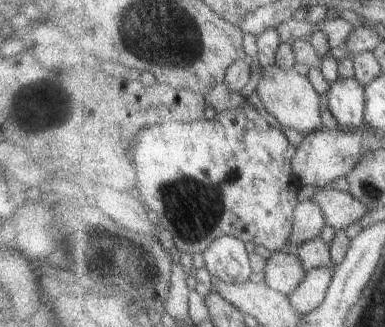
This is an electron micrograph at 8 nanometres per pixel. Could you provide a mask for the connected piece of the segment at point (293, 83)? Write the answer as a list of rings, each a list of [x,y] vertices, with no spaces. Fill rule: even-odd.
[[[274,63],[267,68],[262,67],[256,92],[265,110],[283,128],[293,129],[304,137],[315,133],[317,129],[323,128],[321,126],[321,98],[319,98],[317,90],[313,88],[313,84],[309,82],[308,76],[297,74],[293,68],[285,70],[285,68]]]

